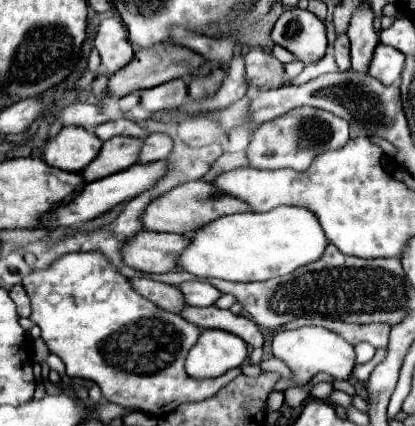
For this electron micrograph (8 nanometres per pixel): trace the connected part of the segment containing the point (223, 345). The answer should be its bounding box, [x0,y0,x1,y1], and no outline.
[185,330,247,380]

